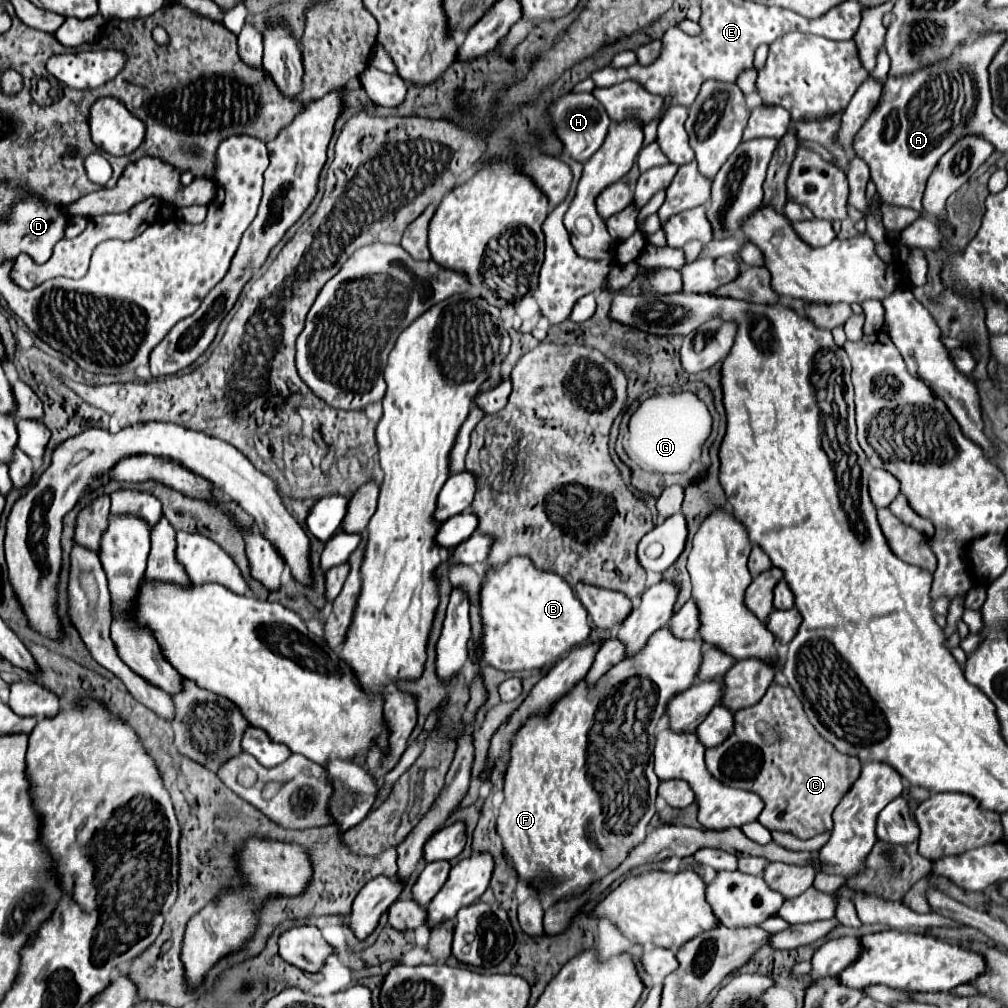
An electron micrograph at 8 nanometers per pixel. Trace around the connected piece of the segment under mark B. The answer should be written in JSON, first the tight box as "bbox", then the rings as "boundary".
{"bbox":[469,555,591,673],"boundary":[[[525,555],[511,557],[505,565],[487,569],[479,593],[479,609],[481,639],[479,643],[471,639],[469,659],[499,671],[517,673],[551,665],[561,653],[581,645],[591,633],[587,611],[567,581],[557,573],[537,569]]]}

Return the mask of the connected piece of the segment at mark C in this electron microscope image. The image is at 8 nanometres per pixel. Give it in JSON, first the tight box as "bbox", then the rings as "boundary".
{"bbox":[705,683,861,839],"boundary":[[[773,683],[759,703],[735,713],[733,735],[729,735],[721,745],[707,749],[705,763],[709,773],[713,773],[713,777],[725,785],[753,791],[765,801],[765,809],[759,815],[761,825],[765,825],[769,831],[779,829],[799,839],[811,839],[833,829],[831,813],[861,773],[861,761],[857,761],[857,757],[837,753],[837,749],[833,749],[833,745],[827,743],[809,723],[793,689],[779,683]]]}

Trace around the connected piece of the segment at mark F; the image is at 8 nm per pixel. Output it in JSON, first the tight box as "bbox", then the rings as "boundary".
{"bbox":[497,627,701,899],"boundary":[[[663,627],[649,637],[641,653],[625,657],[595,685],[579,681],[553,703],[551,713],[527,717],[513,735],[497,833],[515,871],[525,877],[529,885],[535,885],[539,893],[551,893],[557,899],[583,893],[593,881],[617,869],[627,853],[645,839],[647,825],[655,815],[659,787],[659,779],[653,773],[653,745],[649,755],[649,735],[645,727],[655,727],[665,715],[673,695],[689,689],[697,681],[701,647],[701,639],[681,641]]]}

